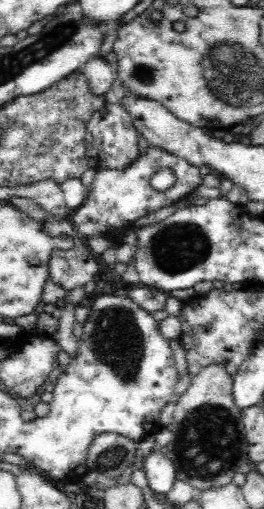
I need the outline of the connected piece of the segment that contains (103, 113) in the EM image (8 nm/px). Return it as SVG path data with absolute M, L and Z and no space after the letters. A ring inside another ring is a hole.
M111 92L106 98L106 106L94 113L87 124L85 145L89 167L94 167L96 171L126 168L139 155L138 137L139 132L133 125L131 116L125 112L118 103L118 98Z

